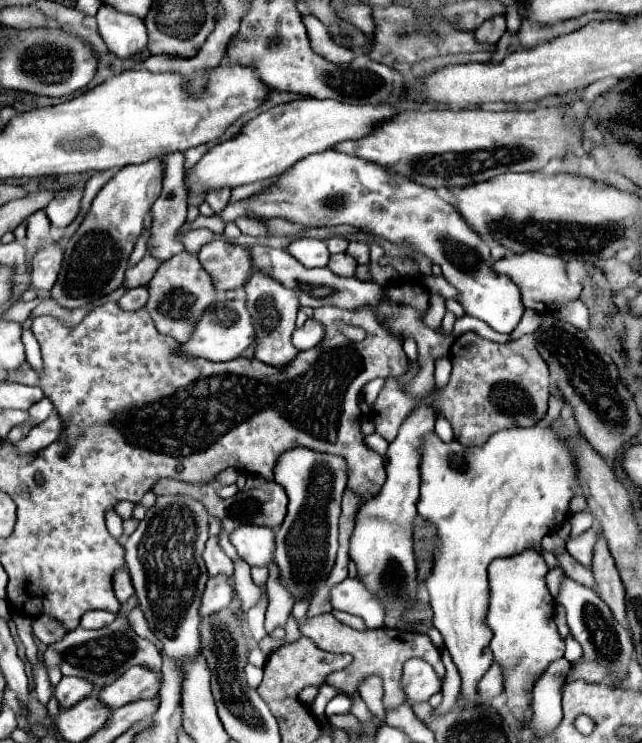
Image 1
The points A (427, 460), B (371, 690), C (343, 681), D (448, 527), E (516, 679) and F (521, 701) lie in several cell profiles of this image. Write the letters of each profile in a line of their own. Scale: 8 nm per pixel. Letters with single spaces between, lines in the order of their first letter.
A D
B
C
E F

